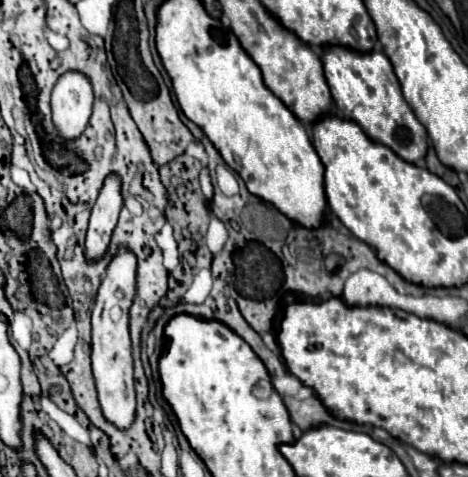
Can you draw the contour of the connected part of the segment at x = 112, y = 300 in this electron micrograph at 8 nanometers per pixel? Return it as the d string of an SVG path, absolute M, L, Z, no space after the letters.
M118 247L116 255L106 267L106 275L98 287L92 309L92 371L96 379L98 399L104 417L120 429L134 421L136 395L132 377L132 345L128 333L128 311L136 291L136 255L128 247Z

